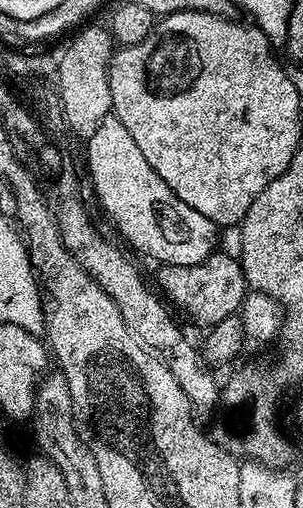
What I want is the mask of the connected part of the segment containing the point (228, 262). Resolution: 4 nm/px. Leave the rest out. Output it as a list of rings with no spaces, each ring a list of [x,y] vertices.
[[[220,252],[210,254],[199,264],[162,265],[158,270],[161,270],[157,274],[157,282],[162,290],[160,293],[174,307],[177,305],[191,321],[198,322],[202,328],[219,324],[219,320],[234,317],[240,311],[247,293],[245,273],[240,261]]]

